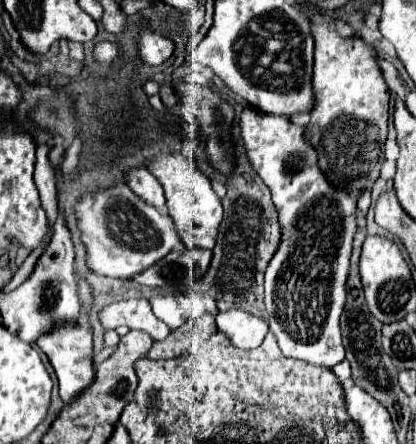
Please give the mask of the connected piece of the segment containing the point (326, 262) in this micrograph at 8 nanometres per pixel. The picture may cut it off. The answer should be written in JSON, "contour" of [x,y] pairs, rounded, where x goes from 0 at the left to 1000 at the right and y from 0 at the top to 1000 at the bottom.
{"contour":[[[591,243],[582,252],[577,288],[587,329],[596,338],[596,356],[620,396],[649,423],[678,509],[678,550],[639,604],[639,635],[635,635],[649,748],[659,748],[678,797],[798,833],[803,820],[827,811],[817,707],[832,680],[827,635],[837,626],[846,532],[856,523],[856,450],[837,432],[793,419],[793,410],[760,369],[764,365],[760,338],[731,311],[731,288],[702,279],[688,266],[630,257],[606,243]]]}

